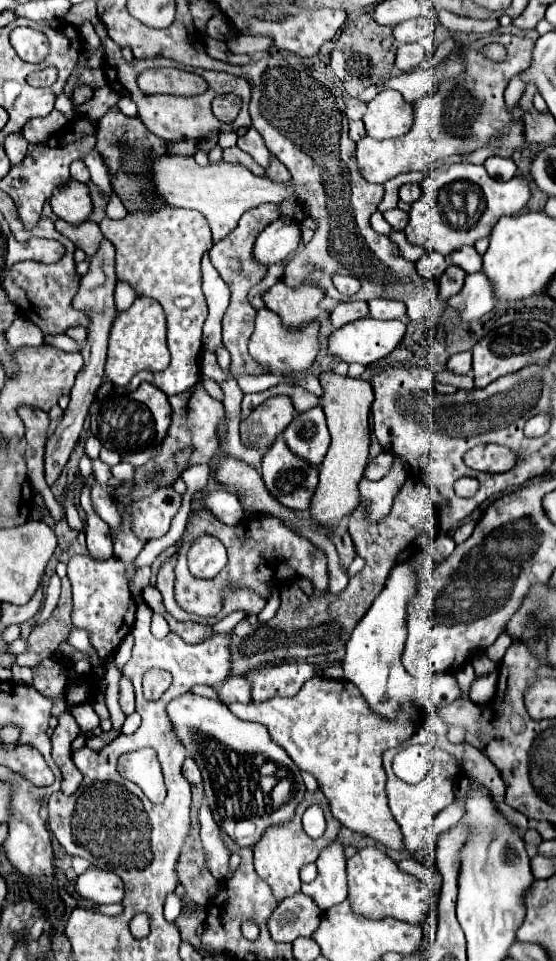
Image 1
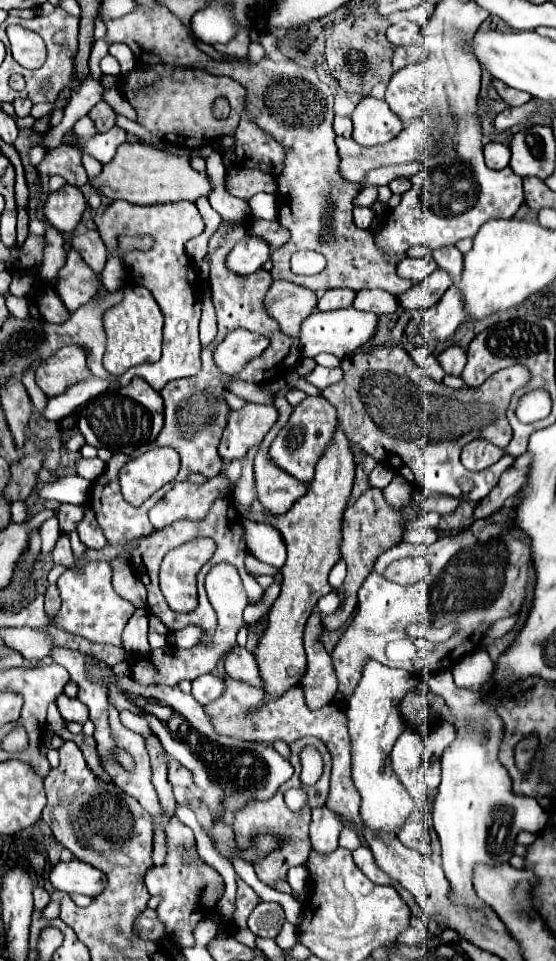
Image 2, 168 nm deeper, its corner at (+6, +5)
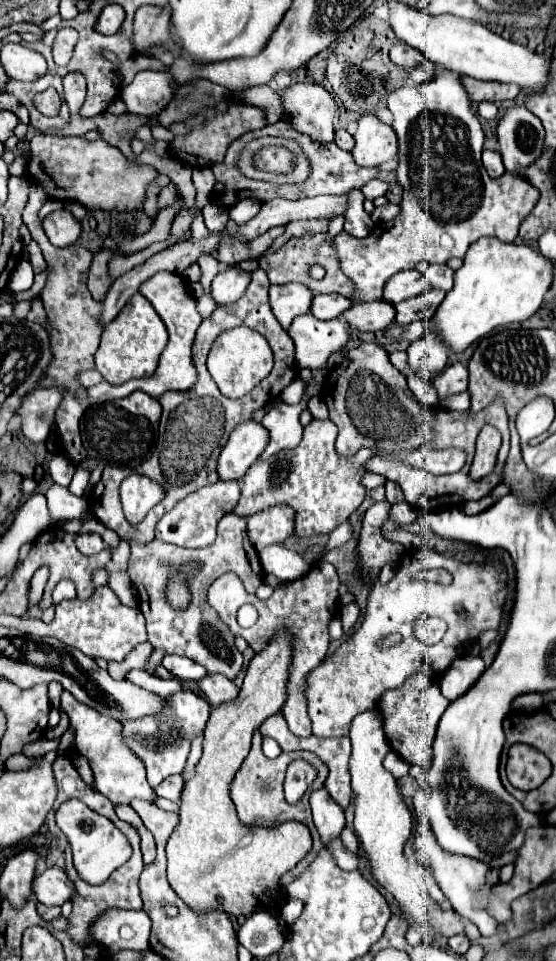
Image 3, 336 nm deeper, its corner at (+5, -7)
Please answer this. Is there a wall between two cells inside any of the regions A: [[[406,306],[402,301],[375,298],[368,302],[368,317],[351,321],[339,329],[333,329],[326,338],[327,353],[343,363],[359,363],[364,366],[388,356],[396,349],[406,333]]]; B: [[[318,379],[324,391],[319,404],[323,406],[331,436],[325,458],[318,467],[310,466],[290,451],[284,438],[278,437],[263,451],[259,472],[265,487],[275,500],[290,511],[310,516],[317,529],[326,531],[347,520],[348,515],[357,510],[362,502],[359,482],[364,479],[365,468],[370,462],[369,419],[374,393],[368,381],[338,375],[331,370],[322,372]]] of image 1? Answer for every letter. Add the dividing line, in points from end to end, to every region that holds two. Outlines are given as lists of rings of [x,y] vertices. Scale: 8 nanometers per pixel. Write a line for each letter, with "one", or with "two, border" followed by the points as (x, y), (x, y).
A: two, border (368, 316), (370, 315), (378, 319), (398, 319), (405, 322)
B: two, border (317, 467), (317, 484), (310, 498), (307, 514)

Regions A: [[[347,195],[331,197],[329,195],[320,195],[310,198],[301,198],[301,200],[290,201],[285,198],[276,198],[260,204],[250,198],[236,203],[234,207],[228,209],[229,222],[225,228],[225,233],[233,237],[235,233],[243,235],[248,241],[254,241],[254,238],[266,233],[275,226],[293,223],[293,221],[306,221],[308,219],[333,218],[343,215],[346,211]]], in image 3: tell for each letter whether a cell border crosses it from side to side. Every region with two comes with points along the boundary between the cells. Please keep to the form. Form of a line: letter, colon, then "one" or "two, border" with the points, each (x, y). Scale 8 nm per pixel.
A: two, border (261, 204), (259, 213), (243, 226), (239, 227), (232, 221), (229, 221)

